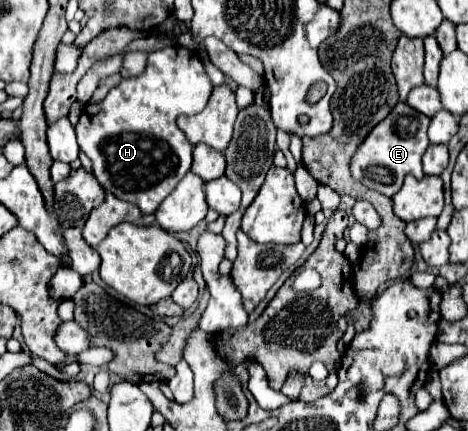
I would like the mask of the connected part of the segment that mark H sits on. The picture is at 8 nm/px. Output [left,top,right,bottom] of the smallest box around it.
[76,45,214,215]

